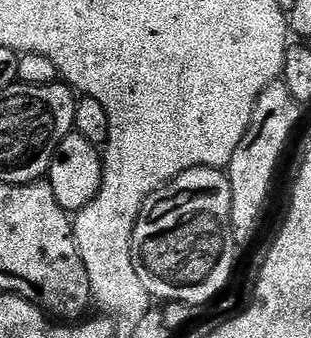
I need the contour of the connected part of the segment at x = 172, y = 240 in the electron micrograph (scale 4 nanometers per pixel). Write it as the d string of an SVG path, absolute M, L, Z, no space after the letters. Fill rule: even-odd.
M193 168L184 174L180 174L172 182L165 184L160 190L156 190L146 199L144 206L138 215L136 230L132 234L132 262L136 266L136 274L140 274L140 282L144 282L144 290L150 292L151 297L158 302L173 302L175 304L206 304L213 296L218 296L226 288L230 275L234 272L234 230L230 226L232 214L232 190L230 189L230 177L225 171L217 168Z

